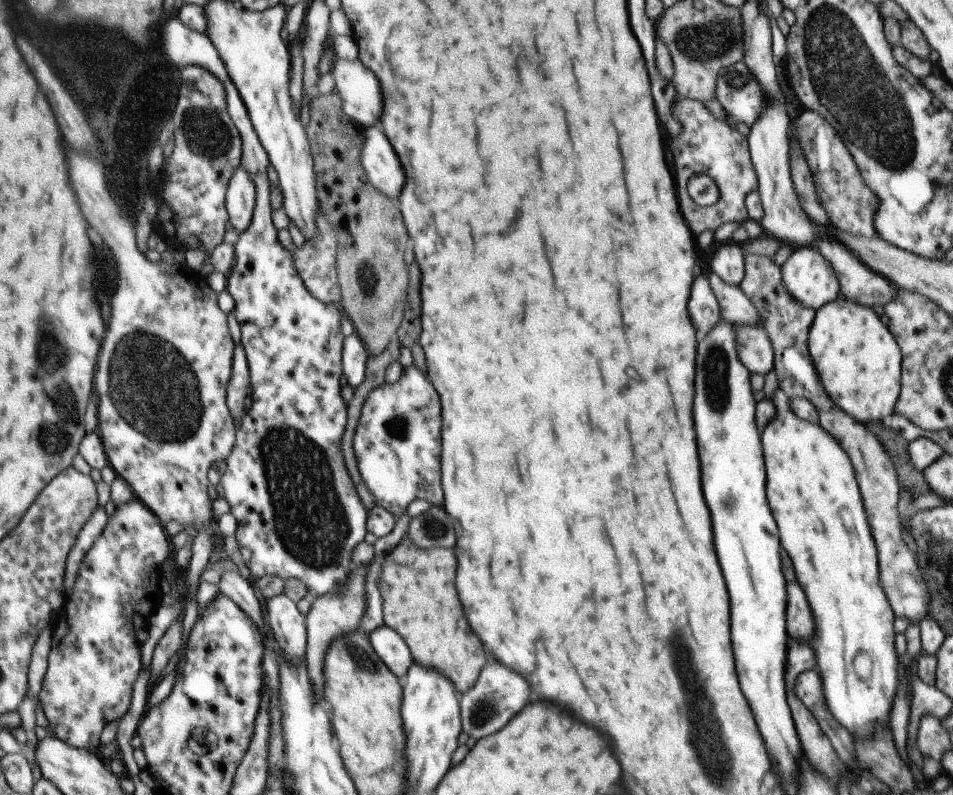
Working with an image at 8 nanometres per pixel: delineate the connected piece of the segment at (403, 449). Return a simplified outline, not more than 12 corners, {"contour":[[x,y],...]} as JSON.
{"contour":[[412,364],[352,438],[375,504],[441,506],[439,398]]}

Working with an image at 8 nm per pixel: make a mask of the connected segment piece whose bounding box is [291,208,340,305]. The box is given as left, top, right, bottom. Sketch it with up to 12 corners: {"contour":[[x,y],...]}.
{"contour":[[316,213],[309,241],[291,252],[311,296],[340,302],[337,232]]}

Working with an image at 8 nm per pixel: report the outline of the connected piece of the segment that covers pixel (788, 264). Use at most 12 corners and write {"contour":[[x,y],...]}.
{"contour":[[815,246],[793,248],[780,271],[786,291],[816,311],[840,295]]}

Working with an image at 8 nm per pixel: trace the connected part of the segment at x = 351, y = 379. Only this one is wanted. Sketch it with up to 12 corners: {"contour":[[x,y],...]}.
{"contour":[[355,332],[343,337],[342,375],[352,389],[369,354]]}

